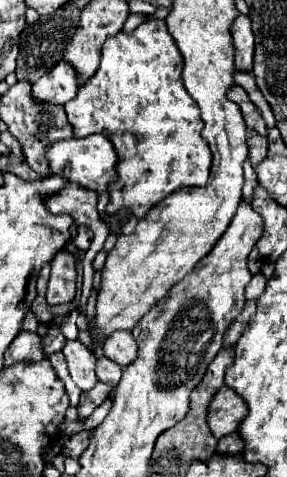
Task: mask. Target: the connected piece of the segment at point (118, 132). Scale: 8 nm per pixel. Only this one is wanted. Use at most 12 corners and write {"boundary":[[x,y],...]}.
{"boundary":[[166,23],[106,41],[64,105],[102,133],[106,215],[142,219],[212,165]]}

